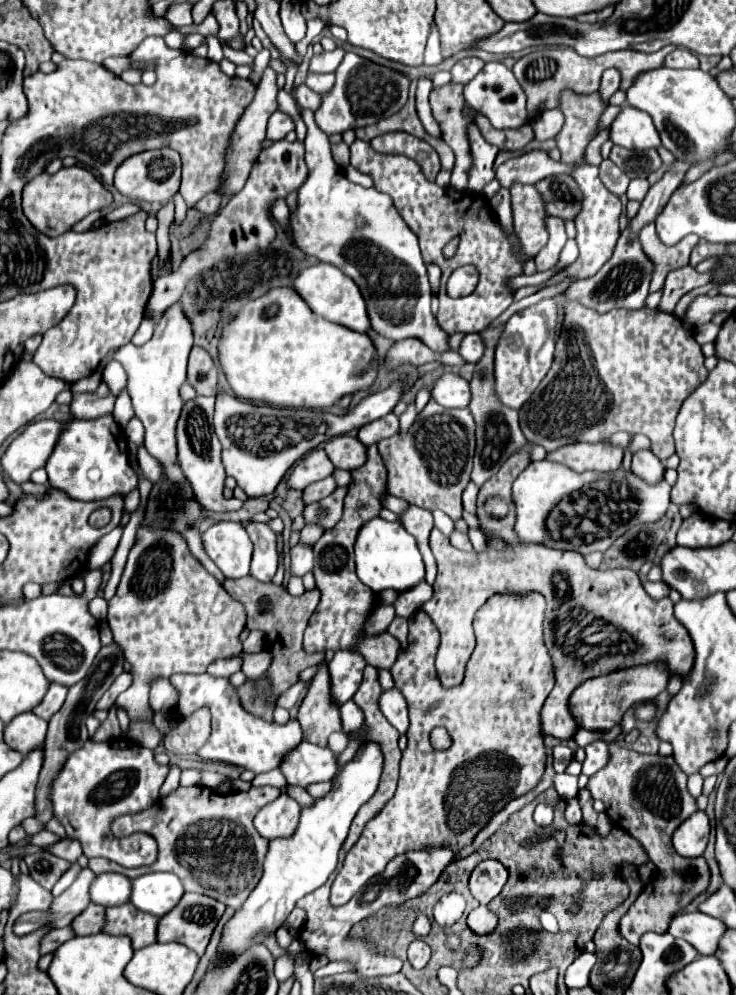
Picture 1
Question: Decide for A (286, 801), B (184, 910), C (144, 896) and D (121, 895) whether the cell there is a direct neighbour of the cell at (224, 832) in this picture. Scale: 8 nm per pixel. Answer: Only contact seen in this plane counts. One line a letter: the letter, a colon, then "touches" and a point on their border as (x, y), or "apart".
A: touches (256, 814)
B: touches (207, 895)
C: touches (163, 871)
D: touches (115, 872)

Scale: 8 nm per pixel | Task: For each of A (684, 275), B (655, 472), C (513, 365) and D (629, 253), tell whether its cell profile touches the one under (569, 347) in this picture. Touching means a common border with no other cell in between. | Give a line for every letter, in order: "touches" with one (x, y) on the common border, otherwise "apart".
A: touches (664, 311)
B: touches (655, 455)
C: touches (552, 360)
D: touches (604, 312)

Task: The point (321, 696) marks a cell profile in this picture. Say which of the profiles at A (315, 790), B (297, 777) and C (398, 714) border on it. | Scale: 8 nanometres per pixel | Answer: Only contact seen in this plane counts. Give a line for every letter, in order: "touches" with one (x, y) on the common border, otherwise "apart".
A: apart
B: touches (314, 743)
C: apart

